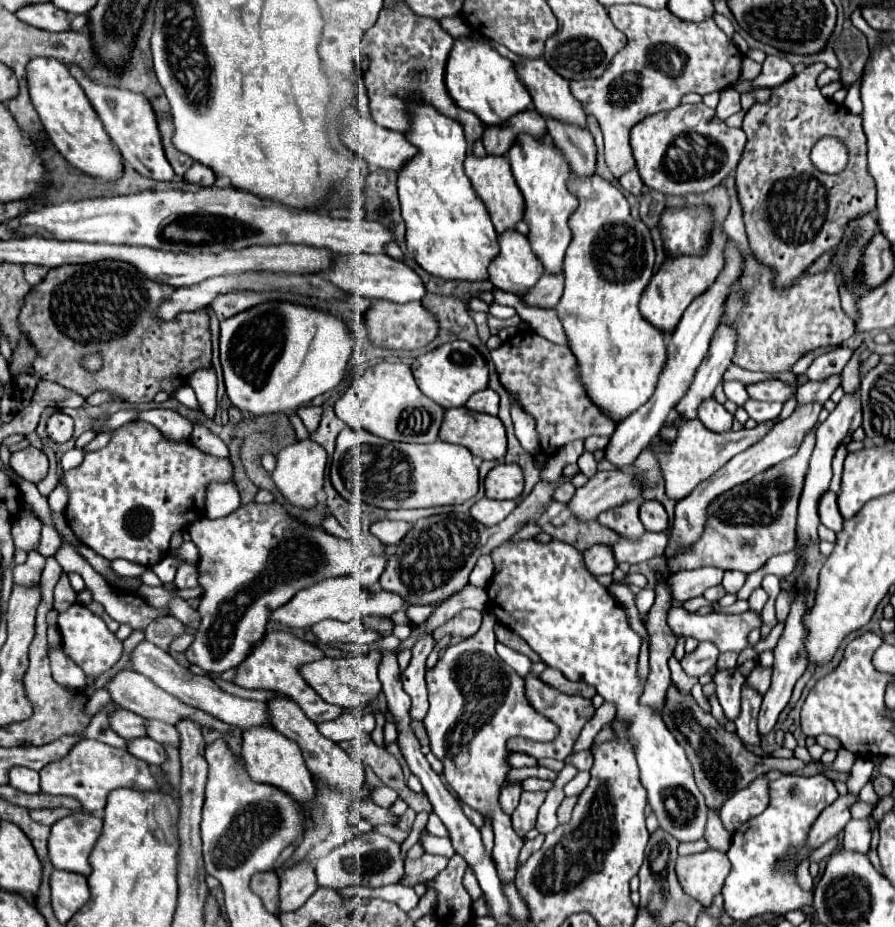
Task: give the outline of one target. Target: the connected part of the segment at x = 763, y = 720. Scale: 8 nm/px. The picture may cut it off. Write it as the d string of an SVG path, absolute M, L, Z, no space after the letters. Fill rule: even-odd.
M781 579L781 591L787 591L791 593L791 611L789 611L789 617L785 621L785 629L781 633L781 639L775 647L775 663L773 663L773 679L771 679L771 687L769 691L763 695L763 705L761 705L761 711L759 711L759 733L765 735L769 733L777 719L779 719L779 713L785 709L785 705L789 703L791 699L791 693L793 693L793 687L797 683L797 679L805 673L807 669L807 651L805 651L805 639L807 639L807 627L803 625L803 617L807 615L809 611L809 605L807 605L807 589L809 585L807 583L799 583L799 581L785 581Z

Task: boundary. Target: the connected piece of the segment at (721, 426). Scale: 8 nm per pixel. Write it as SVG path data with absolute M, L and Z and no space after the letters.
M709 397L703 401L703 405L699 405L699 419L707 429L715 433L727 431L733 423L733 415L715 397Z

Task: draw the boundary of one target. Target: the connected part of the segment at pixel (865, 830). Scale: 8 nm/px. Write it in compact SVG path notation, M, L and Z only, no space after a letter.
M851 819L845 825L843 847L859 853L867 853L871 845L871 823L869 819Z

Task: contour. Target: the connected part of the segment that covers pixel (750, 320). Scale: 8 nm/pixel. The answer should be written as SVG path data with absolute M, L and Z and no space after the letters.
M733 173L725 179L725 187L731 197L731 211L723 221L723 231L739 243L745 253L745 267L739 283L733 285L731 295L725 305L723 323L731 323L739 331L739 345L733 357L733 363L763 373L785 373L815 347L821 345L841 345L855 331L855 323L843 313L839 305L839 291L835 283L835 273L831 269L817 275L801 275L795 279L793 287L787 293L779 293L771 287L771 271L763 267L749 251L741 205L735 193Z

